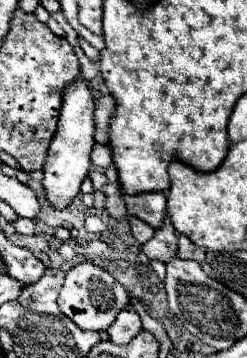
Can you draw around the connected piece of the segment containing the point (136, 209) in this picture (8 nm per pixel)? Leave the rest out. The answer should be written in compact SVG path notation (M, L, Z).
M121 192L121 198L127 204L129 216L141 218L153 228L159 228L163 222L163 216L167 216L163 192L141 192L141 194Z

